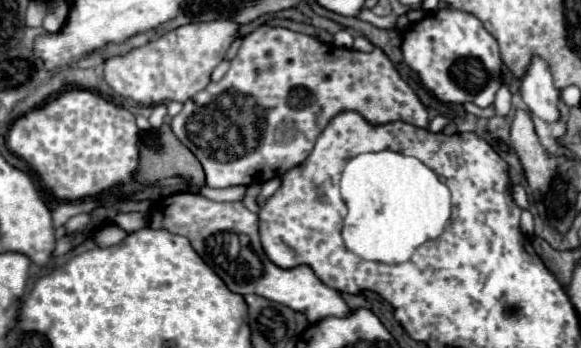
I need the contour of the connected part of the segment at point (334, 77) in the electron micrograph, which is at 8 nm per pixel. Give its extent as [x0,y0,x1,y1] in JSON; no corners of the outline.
[170,26,428,188]

